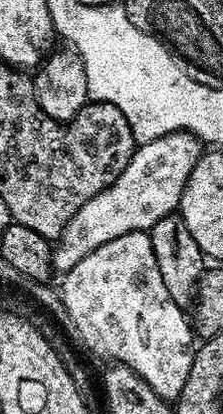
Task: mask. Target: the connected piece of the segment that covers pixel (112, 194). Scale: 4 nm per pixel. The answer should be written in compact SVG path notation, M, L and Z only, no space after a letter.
M189 131L168 133L164 137L156 137L156 141L135 146L134 155L128 165L124 165L124 173L116 177L112 186L84 201L84 205L76 209L58 236L52 247L53 270L58 273L68 272L80 265L88 253L100 249L100 245L108 245L108 241L116 241L116 237L124 237L124 233L148 233L152 225L160 221L160 217L175 214L182 206L184 185L188 185L188 177L202 154L202 140Z

